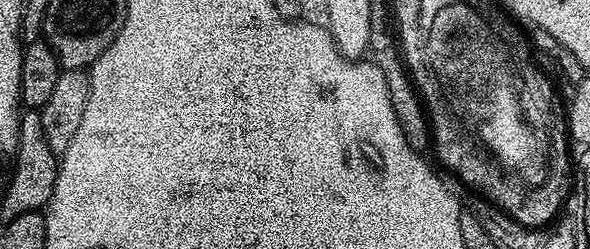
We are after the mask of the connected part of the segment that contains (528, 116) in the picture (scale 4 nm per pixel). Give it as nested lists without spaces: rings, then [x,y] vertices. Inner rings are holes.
[[[505,19],[497,24],[492,42],[482,46],[472,40],[474,38],[439,43],[438,51],[431,45],[425,46],[424,68],[420,68],[420,72],[424,72],[421,88],[428,88],[428,93],[422,99],[430,121],[430,136],[441,162],[456,172],[462,183],[477,188],[481,197],[487,198],[518,223],[528,228],[544,228],[561,215],[569,195],[570,137],[565,117],[561,109],[560,112],[556,109],[557,93],[553,81],[546,72],[544,77],[543,70],[532,61],[529,41],[527,44],[523,34],[515,28],[517,25],[511,23]]]

